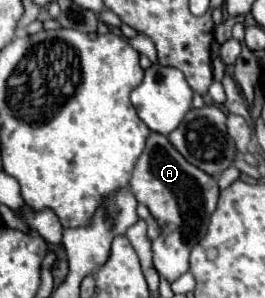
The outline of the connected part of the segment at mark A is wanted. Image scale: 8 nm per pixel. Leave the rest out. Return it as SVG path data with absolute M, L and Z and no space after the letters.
M151 133L145 143L133 177L131 193L135 199L145 205L151 217L159 223L161 235L151 243L153 247L153 265L167 279L175 281L189 269L189 253L203 239L209 215L213 215L219 199L217 181L205 171L193 167L167 139L167 135Z

